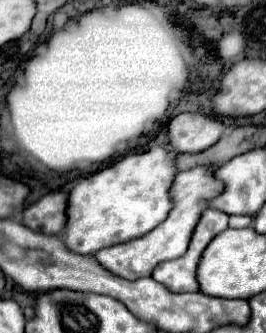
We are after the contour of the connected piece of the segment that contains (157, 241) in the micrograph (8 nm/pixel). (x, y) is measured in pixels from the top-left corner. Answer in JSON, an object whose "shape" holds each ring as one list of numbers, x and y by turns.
{"shape":[[195,166,187,172,179,172,175,182,173,182,173,188,171,188,171,196,173,196,175,206,173,206,173,212,167,216,167,220,163,224,159,224,157,228,153,228,151,232,147,232,145,236,141,236,141,238,135,238,135,240,99,250,95,254,95,258,99,260,99,264,107,266,109,272,115,272,117,276,123,276,127,280,151,276,153,268,159,262,179,258,187,252,193,230,195,230,203,210,221,192,223,192,223,182,219,178,215,178,215,168,211,168,211,166]]}

